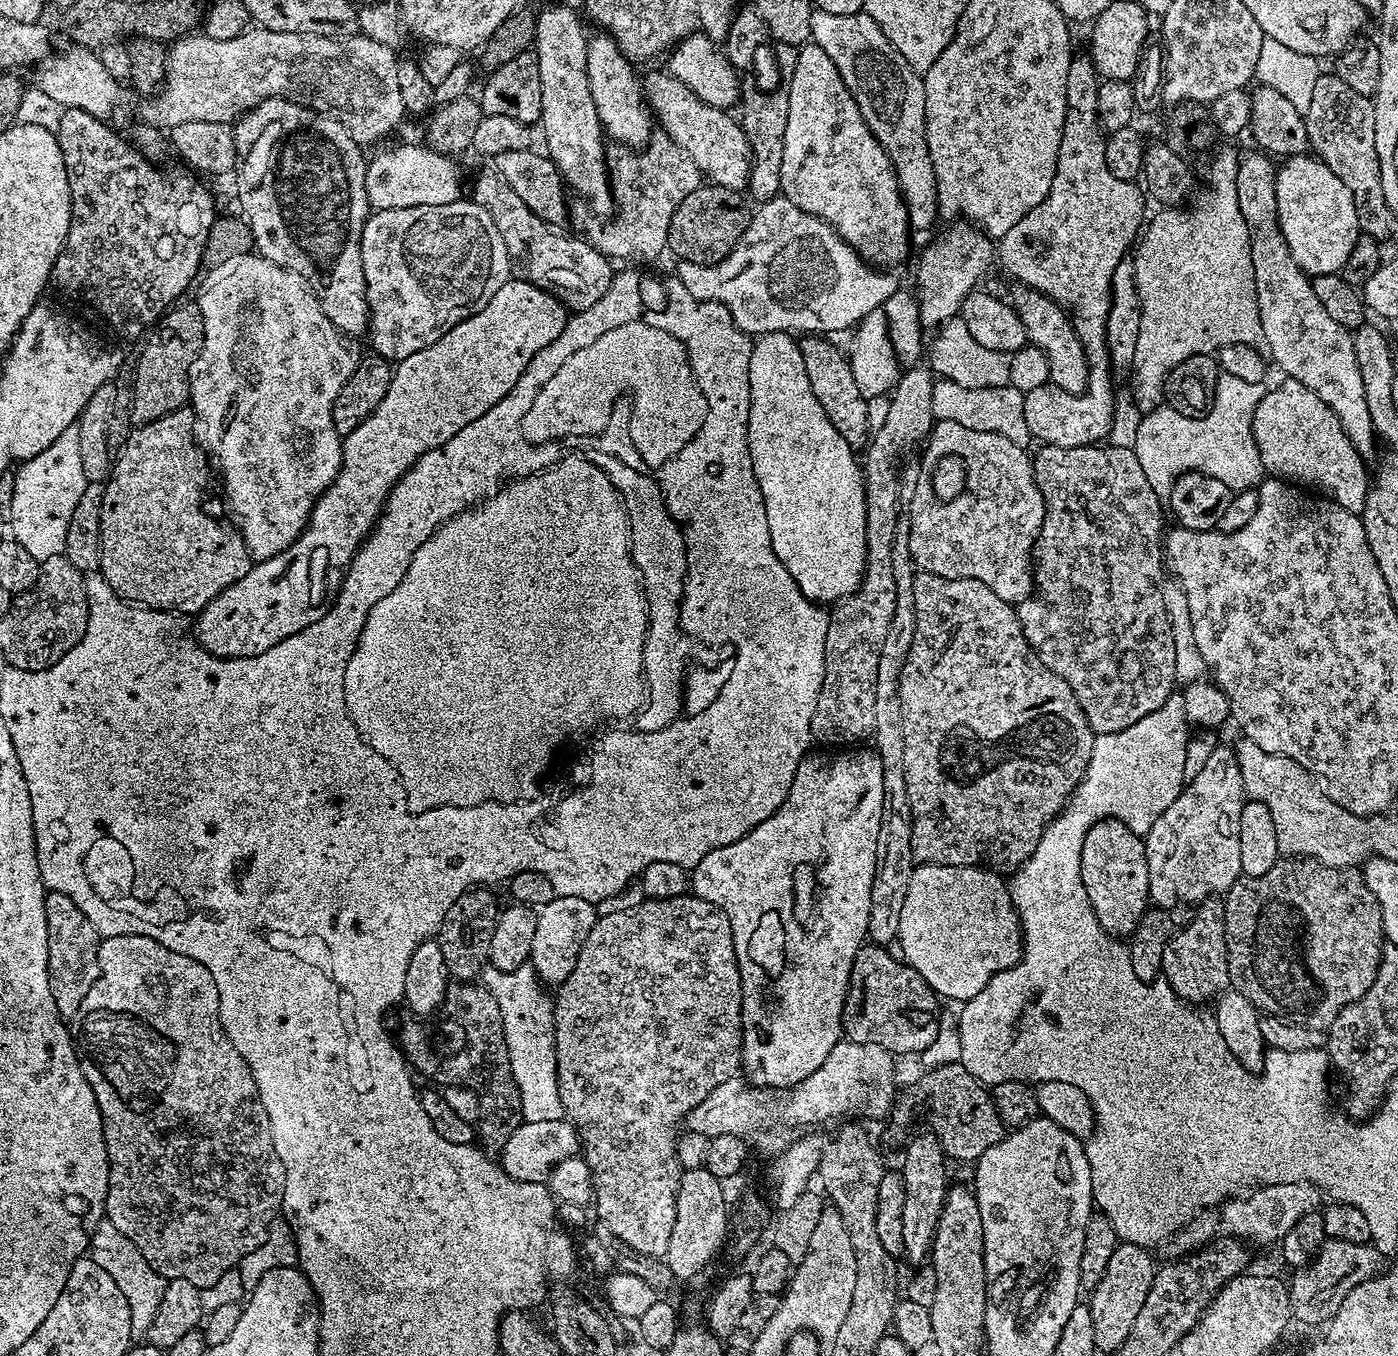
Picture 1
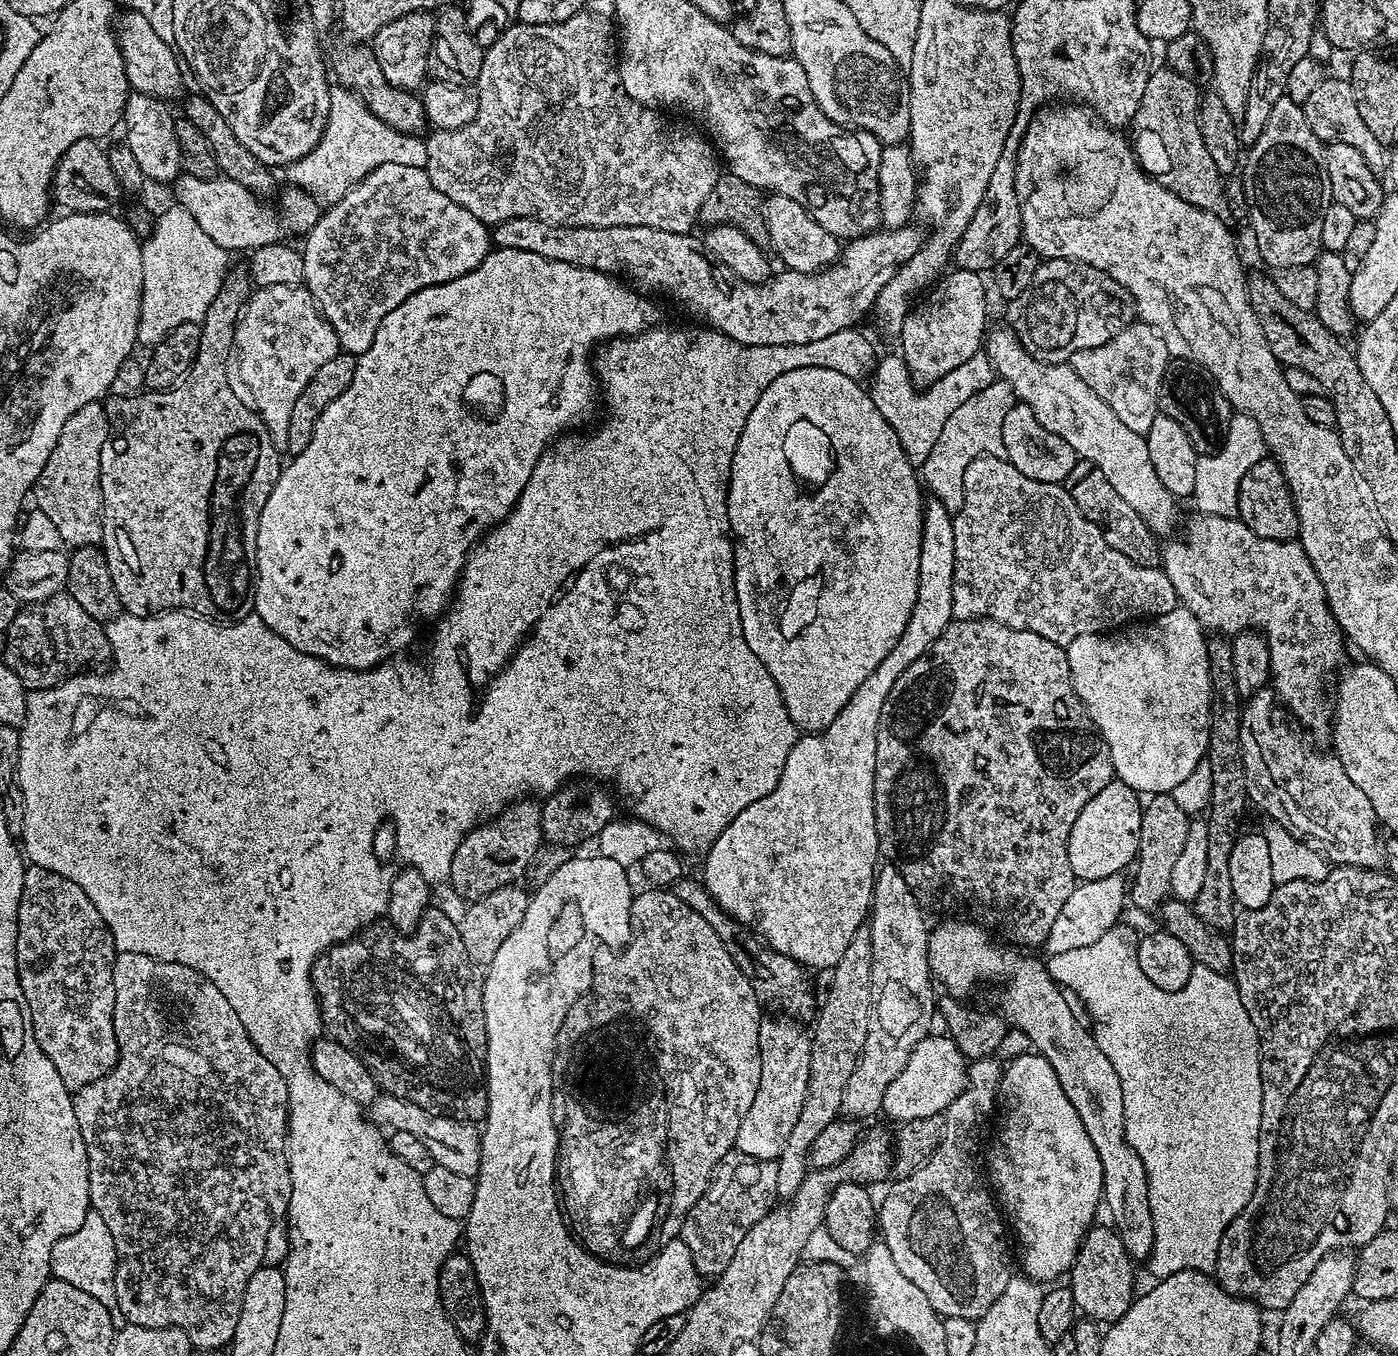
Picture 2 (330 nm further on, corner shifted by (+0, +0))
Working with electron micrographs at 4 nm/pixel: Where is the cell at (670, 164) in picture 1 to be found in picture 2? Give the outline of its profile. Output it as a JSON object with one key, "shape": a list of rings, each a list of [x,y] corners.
{"shape":[[[585,10],[561,24],[517,22],[509,26],[490,47],[484,49],[482,74],[474,81],[478,94],[478,114],[474,122],[458,130],[436,130],[431,133],[432,137],[427,137],[426,171],[432,185],[442,190],[442,194],[446,194],[450,202],[458,202],[462,210],[470,210],[474,218],[478,218],[489,226],[502,222],[506,218],[534,218],[538,222],[550,222],[554,226],[574,226],[575,228],[650,226],[654,230],[670,230],[674,234],[691,233],[692,227],[698,224],[702,202],[706,202],[710,190],[714,190],[714,186],[720,181],[722,175],[717,149],[695,127],[689,126],[683,119],[673,118],[654,108],[645,108],[643,104],[630,98],[630,94],[626,94],[620,81],[618,48],[617,45],[616,48],[612,45],[614,32],[613,29],[612,32],[608,29],[608,24],[607,19],[594,16]]]}

